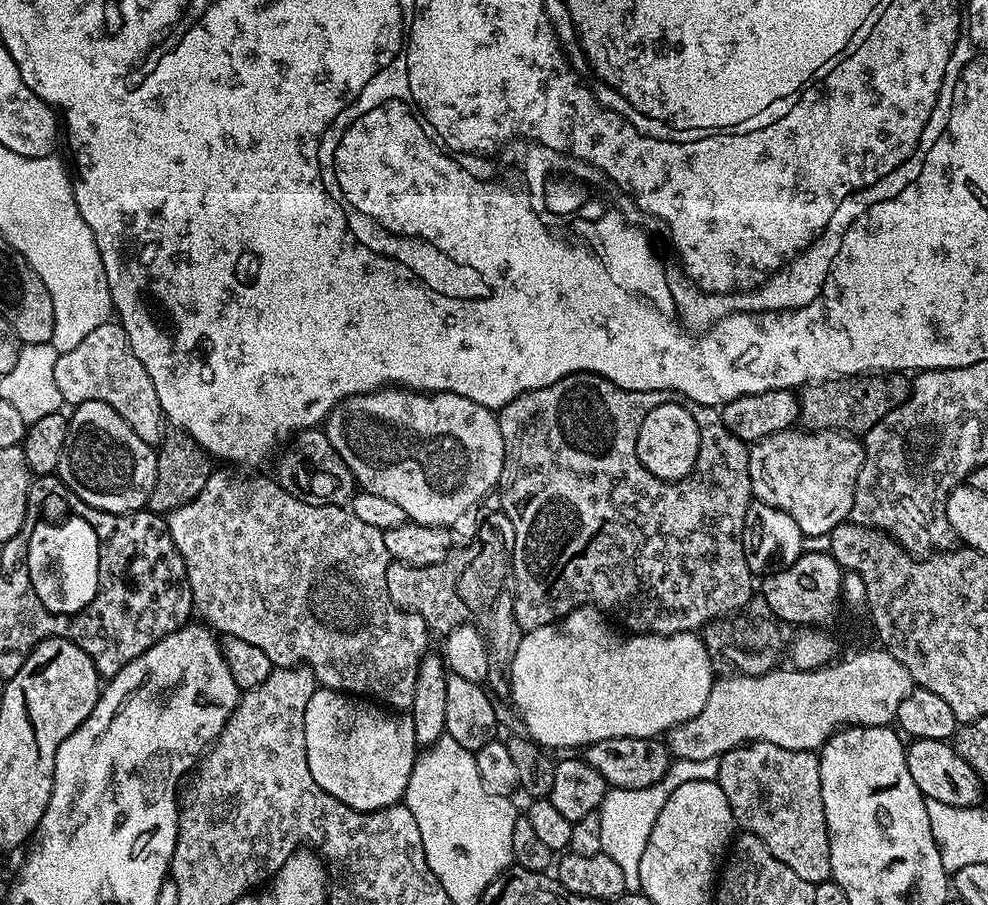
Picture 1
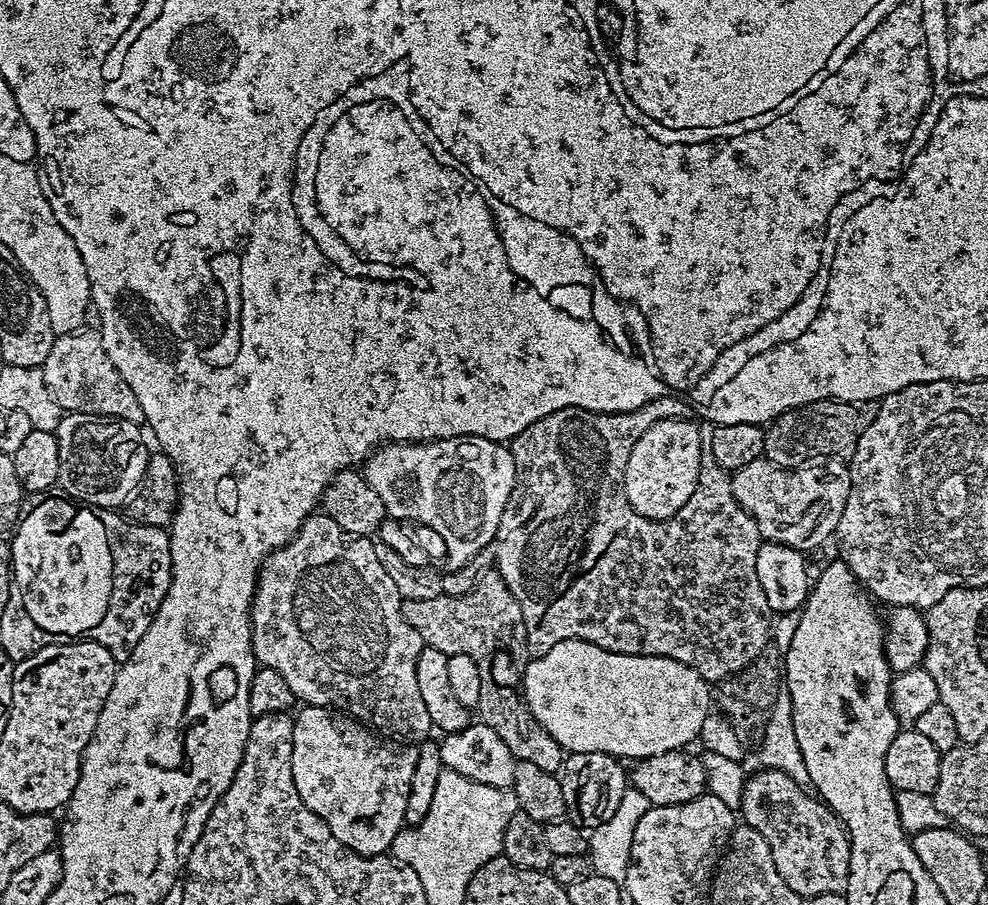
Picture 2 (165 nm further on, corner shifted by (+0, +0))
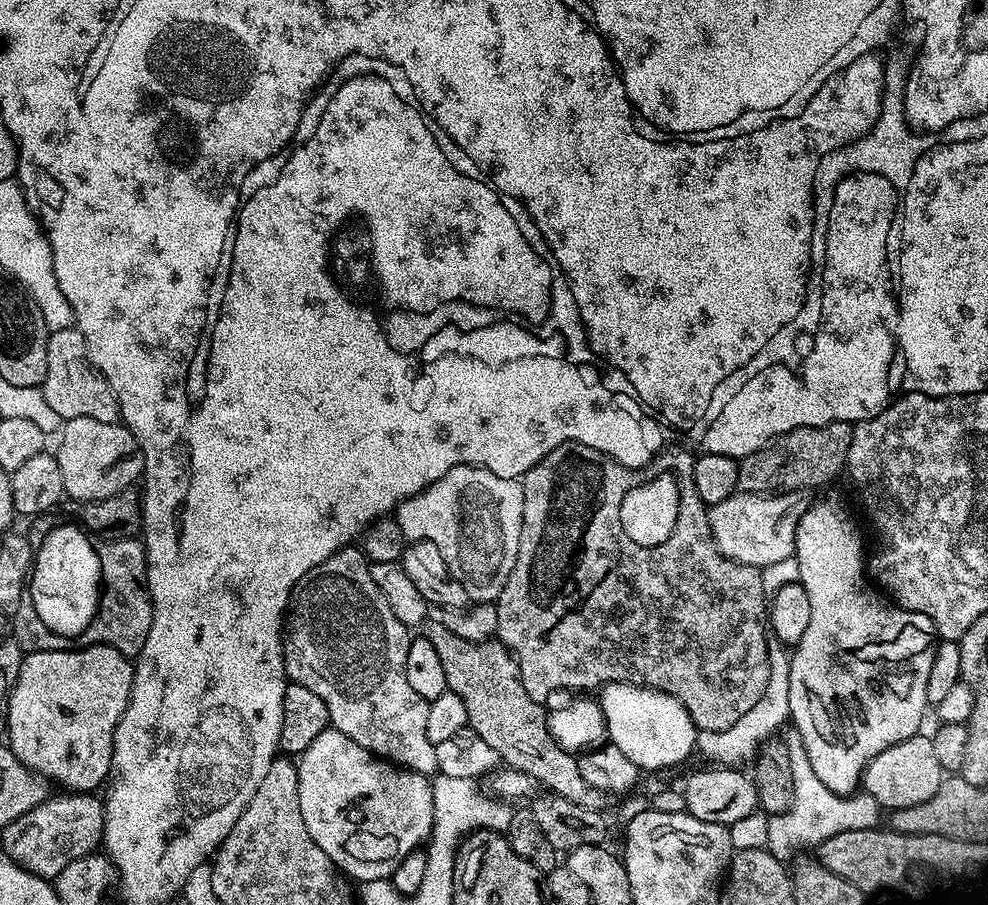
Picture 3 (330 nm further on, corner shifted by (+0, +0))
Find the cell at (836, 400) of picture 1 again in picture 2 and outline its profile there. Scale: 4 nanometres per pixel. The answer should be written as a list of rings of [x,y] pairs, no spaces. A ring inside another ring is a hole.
[[[819,400],[801,408],[791,408],[764,428],[763,459],[779,468],[797,468],[799,464],[822,456],[851,458],[858,446],[858,438],[862,438],[866,426],[874,422],[877,407],[874,400],[859,404],[849,400]]]

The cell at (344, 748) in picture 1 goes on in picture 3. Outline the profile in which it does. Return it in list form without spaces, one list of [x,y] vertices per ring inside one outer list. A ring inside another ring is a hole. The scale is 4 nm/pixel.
[[[329,726],[322,730],[306,750],[299,753],[296,773],[298,806],[302,806],[302,822],[306,822],[310,838],[314,838],[337,869],[353,881],[386,879],[420,843],[421,847],[432,835],[432,780],[391,760],[383,760],[358,746],[354,738],[346,738],[346,734],[336,728]]]

